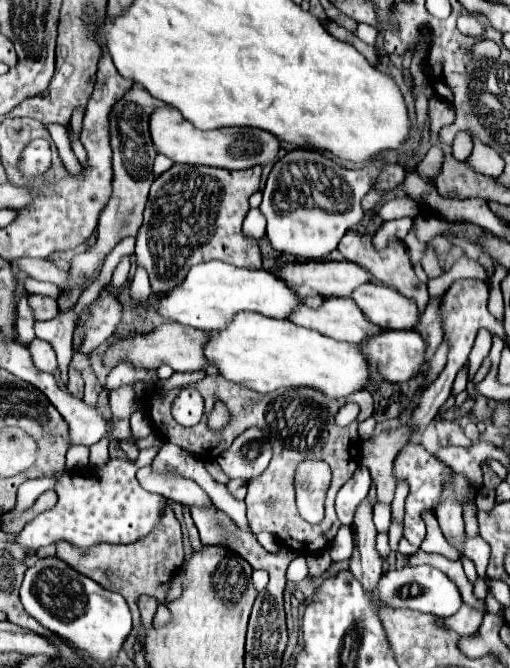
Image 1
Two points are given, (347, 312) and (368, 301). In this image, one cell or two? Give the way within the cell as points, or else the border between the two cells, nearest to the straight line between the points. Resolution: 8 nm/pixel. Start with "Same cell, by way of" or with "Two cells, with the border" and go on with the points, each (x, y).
Two cells, with the border (351, 298), (354, 304), (357, 304), (375, 325), (380, 325), (384, 330)

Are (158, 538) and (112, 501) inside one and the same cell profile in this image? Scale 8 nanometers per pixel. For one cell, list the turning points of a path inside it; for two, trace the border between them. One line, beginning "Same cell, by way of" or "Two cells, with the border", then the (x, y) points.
Two cells, with the border (133, 543), (137, 539), (141, 539), (141, 537), (149, 534), (150, 530), (153, 530), (154, 526), (157, 526), (158, 522), (160, 522), (161, 515)

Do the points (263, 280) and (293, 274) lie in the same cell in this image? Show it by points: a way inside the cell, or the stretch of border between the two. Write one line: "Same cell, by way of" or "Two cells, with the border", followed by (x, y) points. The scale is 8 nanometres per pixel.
Two cells, with the border (274, 269), (276, 274), (283, 281), (286, 281), (287, 285), (302, 300)

